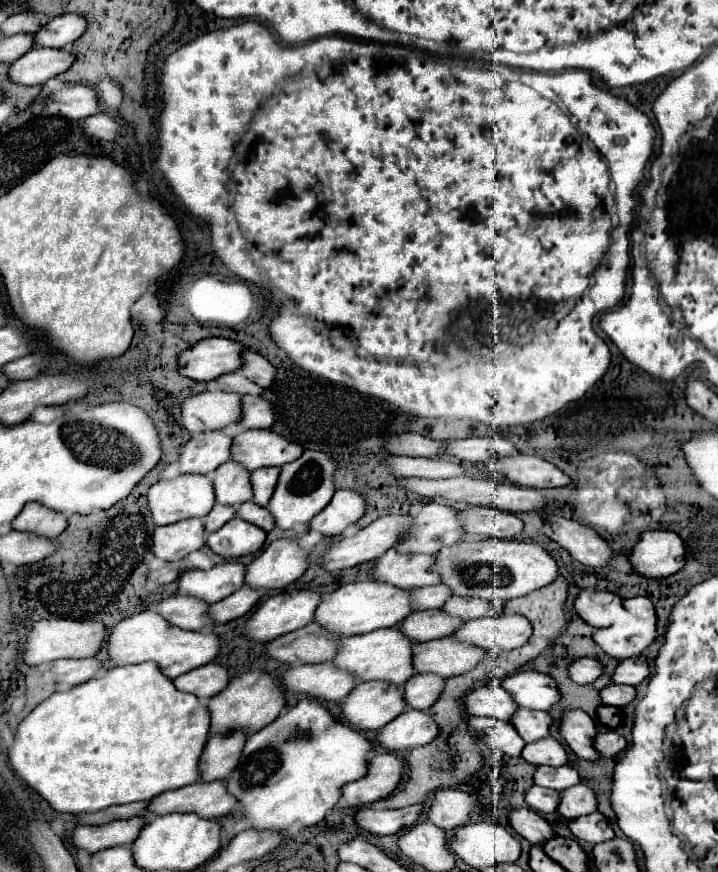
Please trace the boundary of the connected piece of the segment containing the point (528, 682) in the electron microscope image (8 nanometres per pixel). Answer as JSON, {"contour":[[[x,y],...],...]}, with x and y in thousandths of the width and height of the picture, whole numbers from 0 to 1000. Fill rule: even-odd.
{"contour":[[[721,768],[713,775],[705,775],[699,780],[694,778],[688,787],[713,796],[713,803],[727,812],[763,814],[777,805],[774,780],[747,768]]]}

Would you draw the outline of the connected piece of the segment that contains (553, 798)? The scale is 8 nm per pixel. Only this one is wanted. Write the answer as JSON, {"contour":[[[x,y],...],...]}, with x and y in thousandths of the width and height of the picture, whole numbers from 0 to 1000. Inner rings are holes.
{"contour":[[[741,901],[733,908],[733,922],[735,922],[735,927],[744,929],[744,931],[752,931],[752,933],[774,931],[774,920],[777,917],[780,917],[780,908],[774,908],[774,906]]]}

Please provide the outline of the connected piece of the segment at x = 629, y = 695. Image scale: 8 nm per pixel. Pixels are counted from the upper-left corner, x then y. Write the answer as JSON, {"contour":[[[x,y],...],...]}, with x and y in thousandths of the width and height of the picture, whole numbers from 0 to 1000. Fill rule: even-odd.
{"contour":[[[850,784],[836,791],[836,805],[844,810],[872,810],[875,805],[883,803],[886,791],[880,787],[861,787]]]}

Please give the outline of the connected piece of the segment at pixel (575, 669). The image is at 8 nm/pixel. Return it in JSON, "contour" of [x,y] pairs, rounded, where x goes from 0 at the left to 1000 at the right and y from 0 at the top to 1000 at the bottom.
{"contour":[[[805,755],[791,764],[791,773],[802,784],[825,784],[838,773],[838,761],[830,755]]]}

